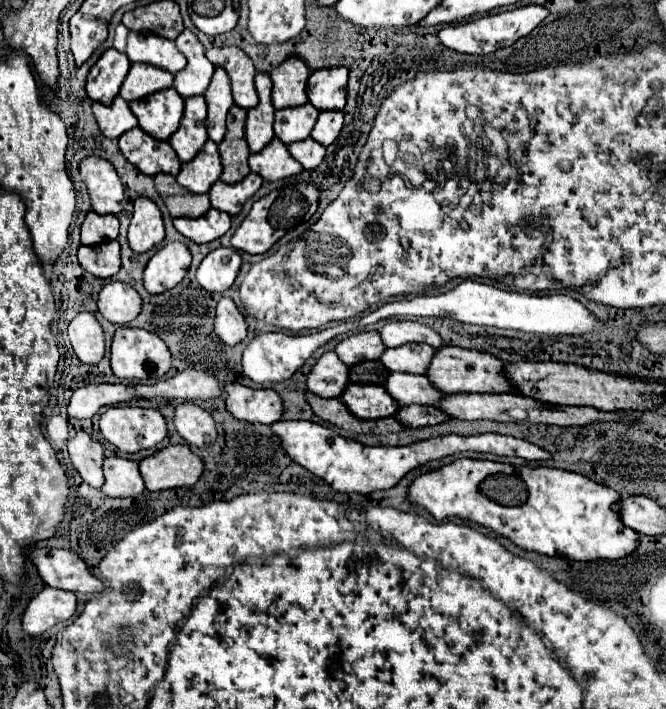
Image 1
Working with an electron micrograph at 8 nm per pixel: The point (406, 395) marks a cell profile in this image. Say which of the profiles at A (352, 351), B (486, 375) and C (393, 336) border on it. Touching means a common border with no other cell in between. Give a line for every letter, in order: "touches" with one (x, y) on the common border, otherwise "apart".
A: apart
B: touches (433, 385)
C: apart

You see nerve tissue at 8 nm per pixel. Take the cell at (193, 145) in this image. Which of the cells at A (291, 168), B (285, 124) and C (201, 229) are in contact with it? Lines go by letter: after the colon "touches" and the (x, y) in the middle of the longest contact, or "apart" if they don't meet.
A: apart
B: apart
C: apart

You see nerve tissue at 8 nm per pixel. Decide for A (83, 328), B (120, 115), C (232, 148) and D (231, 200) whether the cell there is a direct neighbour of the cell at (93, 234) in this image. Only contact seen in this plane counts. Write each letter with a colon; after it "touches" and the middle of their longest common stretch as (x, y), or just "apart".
A: apart
B: apart
C: apart
D: apart

